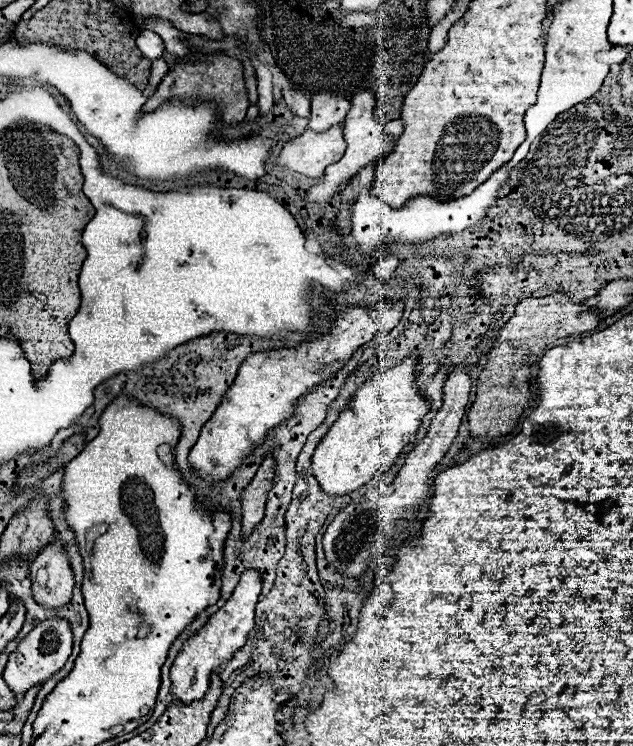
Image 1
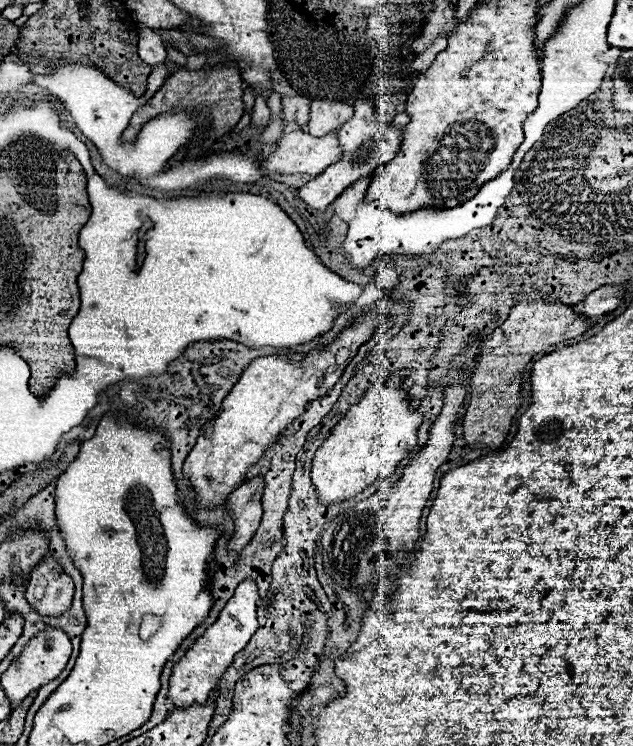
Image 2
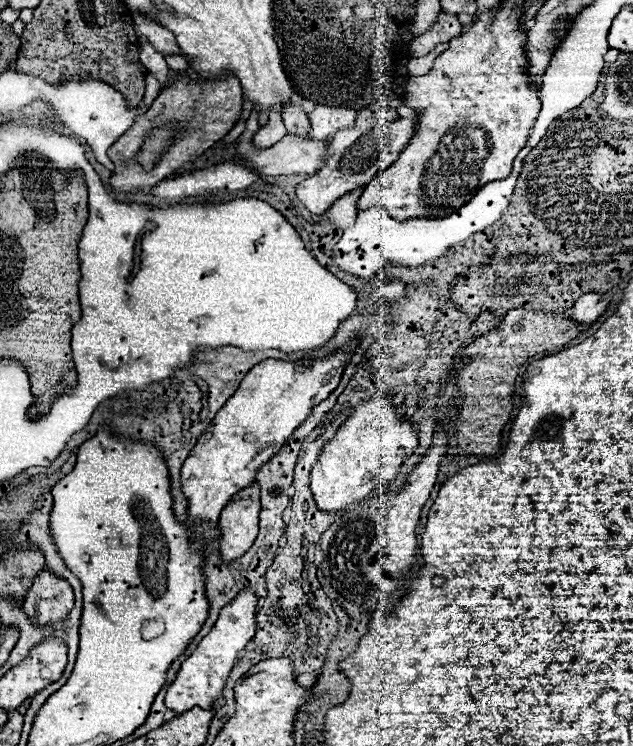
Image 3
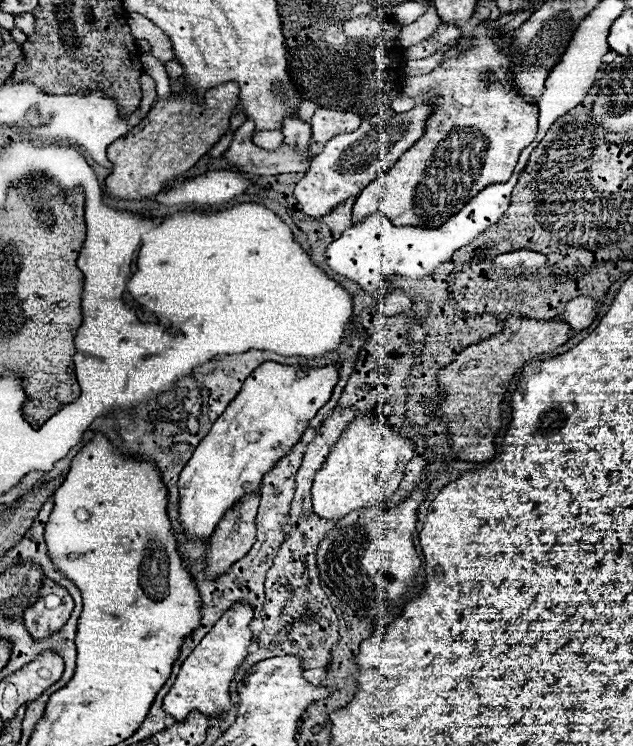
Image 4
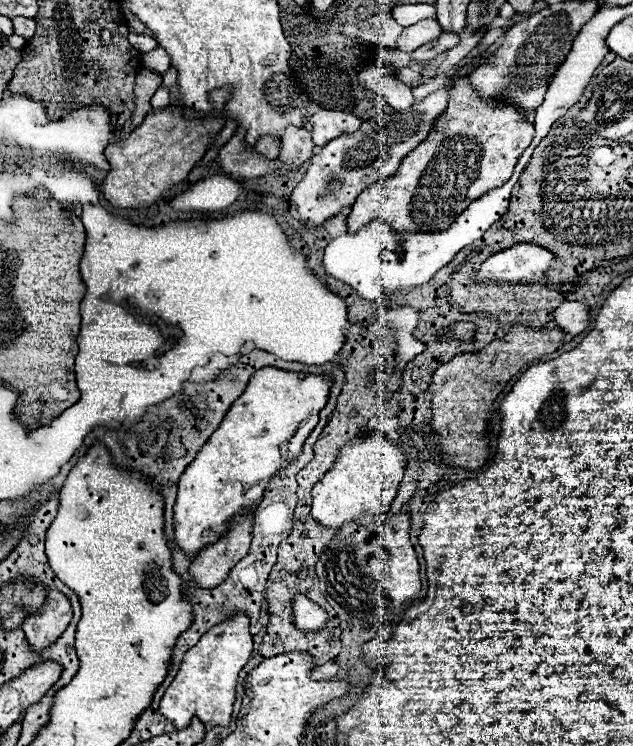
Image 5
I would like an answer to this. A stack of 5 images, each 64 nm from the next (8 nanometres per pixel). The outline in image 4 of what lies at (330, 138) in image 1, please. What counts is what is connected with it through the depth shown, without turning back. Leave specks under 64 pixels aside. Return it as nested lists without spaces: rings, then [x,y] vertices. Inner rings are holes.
[[[244,122],[238,128],[230,148],[226,150],[226,158],[230,160],[230,166],[234,170],[246,174],[276,176],[288,172],[306,172],[310,168],[314,154],[312,152],[306,154],[298,148],[292,149],[284,142],[273,152],[262,150],[252,144],[248,122]]]

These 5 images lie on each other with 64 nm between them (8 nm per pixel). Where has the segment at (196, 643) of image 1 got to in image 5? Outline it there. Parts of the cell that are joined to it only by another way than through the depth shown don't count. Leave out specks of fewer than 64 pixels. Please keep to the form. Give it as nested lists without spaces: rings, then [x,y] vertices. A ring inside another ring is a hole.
[[[238,612],[206,632],[200,642],[184,654],[174,682],[160,700],[160,712],[176,728],[184,728],[194,716],[198,716],[206,726],[228,726],[236,694],[236,678],[252,652],[252,634],[248,632],[248,624],[248,614]]]

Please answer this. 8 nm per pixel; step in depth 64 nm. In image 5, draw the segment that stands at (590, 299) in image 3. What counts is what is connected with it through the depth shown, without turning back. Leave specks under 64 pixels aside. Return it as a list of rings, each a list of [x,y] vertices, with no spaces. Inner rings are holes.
[[[564,302],[556,308],[554,320],[570,336],[580,334],[590,324],[590,308],[584,302]]]

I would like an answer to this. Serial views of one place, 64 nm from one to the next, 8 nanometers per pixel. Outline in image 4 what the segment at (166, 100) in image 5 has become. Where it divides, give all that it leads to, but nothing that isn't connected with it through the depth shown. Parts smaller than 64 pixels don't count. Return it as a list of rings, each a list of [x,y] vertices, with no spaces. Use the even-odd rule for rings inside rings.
[[[144,52],[140,56],[142,64],[144,64],[144,70],[156,80],[156,86],[158,86],[158,98],[164,98],[164,96],[170,96],[170,80],[168,80],[168,74],[166,74],[166,68],[164,64],[152,56],[152,52]]]

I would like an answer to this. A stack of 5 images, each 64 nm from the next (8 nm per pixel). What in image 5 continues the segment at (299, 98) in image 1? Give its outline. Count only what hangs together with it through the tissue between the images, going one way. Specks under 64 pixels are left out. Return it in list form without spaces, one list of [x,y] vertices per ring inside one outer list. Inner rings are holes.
[[[286,126],[286,132],[280,140],[282,140],[282,148],[278,158],[288,168],[288,170],[282,170],[280,174],[296,170],[312,156],[312,148],[314,148],[312,134],[304,126]]]

